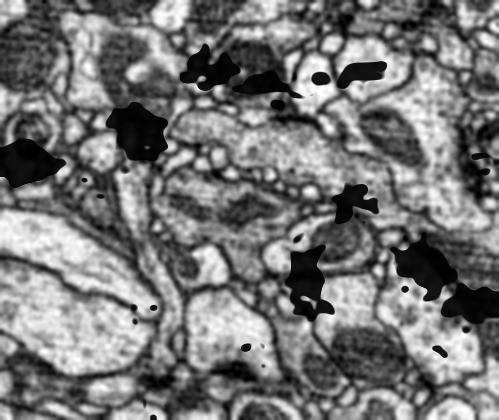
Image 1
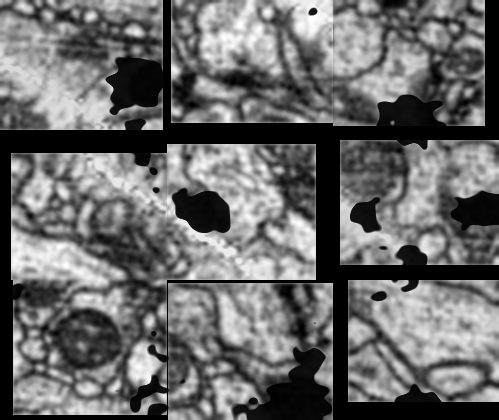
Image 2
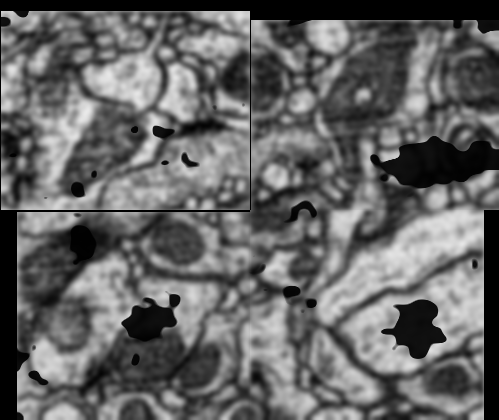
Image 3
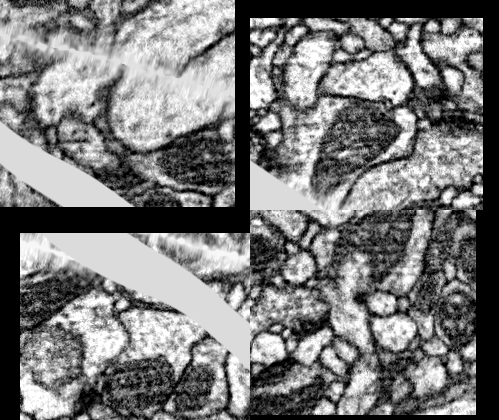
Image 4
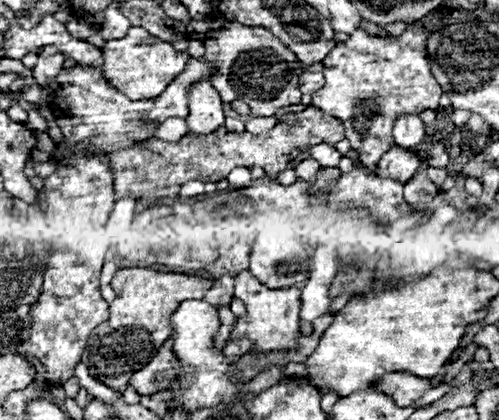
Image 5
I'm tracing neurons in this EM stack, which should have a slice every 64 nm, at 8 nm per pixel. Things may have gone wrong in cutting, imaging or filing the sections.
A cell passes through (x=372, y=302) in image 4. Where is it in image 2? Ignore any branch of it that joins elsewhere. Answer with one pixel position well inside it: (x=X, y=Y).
(x=431, y=245)

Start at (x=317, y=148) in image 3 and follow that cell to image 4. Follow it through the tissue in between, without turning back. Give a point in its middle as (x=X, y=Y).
(x=447, y=154)

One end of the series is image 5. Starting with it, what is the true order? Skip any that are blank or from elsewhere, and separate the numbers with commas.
5, 2, 1, 3, 4

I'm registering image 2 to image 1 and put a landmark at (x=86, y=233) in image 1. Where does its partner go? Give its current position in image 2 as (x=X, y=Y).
(x=105, y=253)

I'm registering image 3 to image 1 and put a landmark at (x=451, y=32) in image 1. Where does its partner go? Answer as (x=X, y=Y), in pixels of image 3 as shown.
(x=47, y=43)

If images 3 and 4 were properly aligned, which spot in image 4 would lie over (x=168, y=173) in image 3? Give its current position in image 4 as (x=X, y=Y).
(x=420, y=167)

